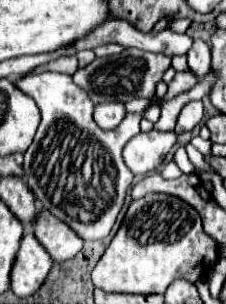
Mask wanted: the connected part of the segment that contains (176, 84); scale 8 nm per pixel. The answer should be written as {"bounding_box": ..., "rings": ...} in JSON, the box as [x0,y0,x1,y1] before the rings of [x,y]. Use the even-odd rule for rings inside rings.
{"bounding_box":[154,71,198,105],"rings":[[[192,71],[176,73],[174,79],[172,79],[172,83],[168,85],[168,95],[166,95],[164,99],[156,99],[154,103],[156,103],[156,105],[162,105],[166,99],[172,99],[172,97],[176,97],[178,93],[184,93],[184,91],[192,89],[196,83],[198,83],[198,77],[196,77]]]}

